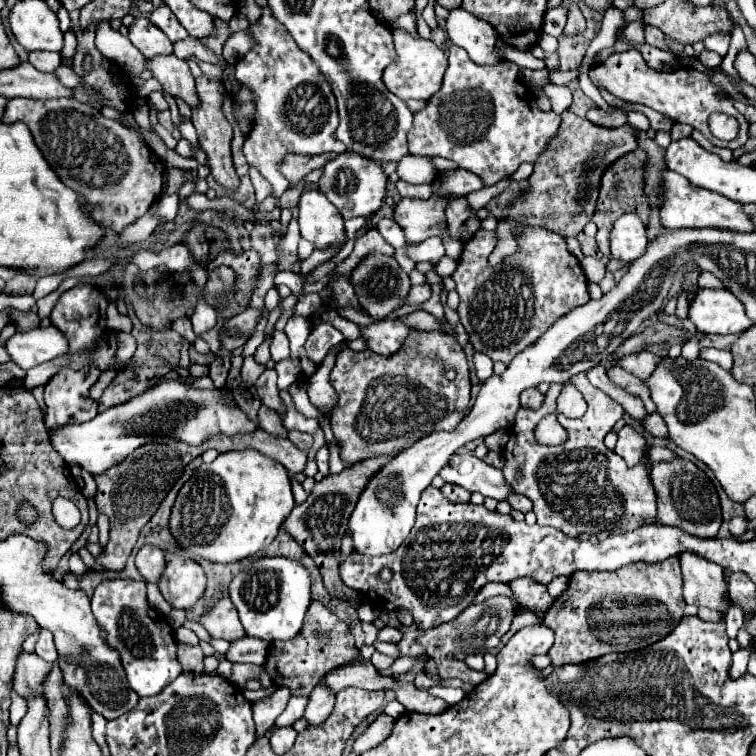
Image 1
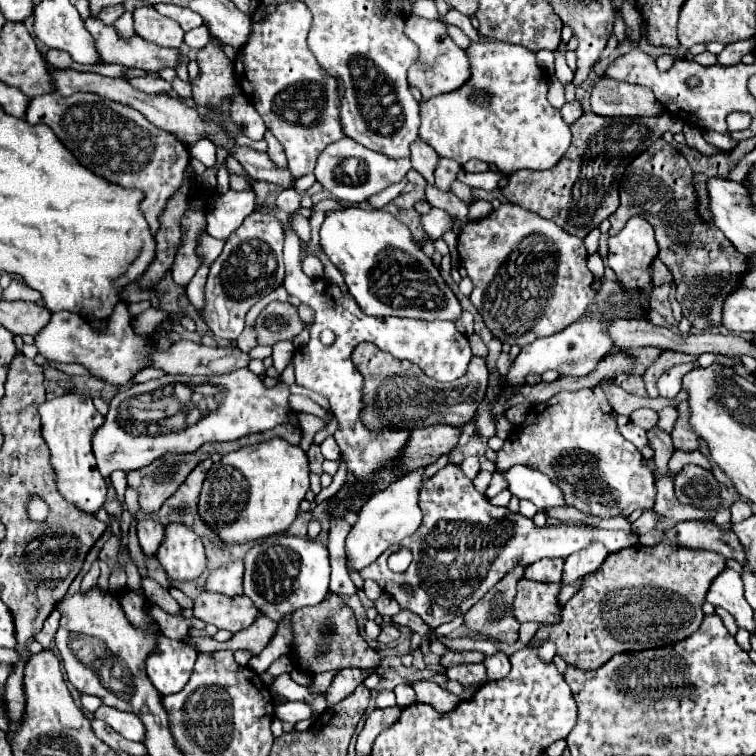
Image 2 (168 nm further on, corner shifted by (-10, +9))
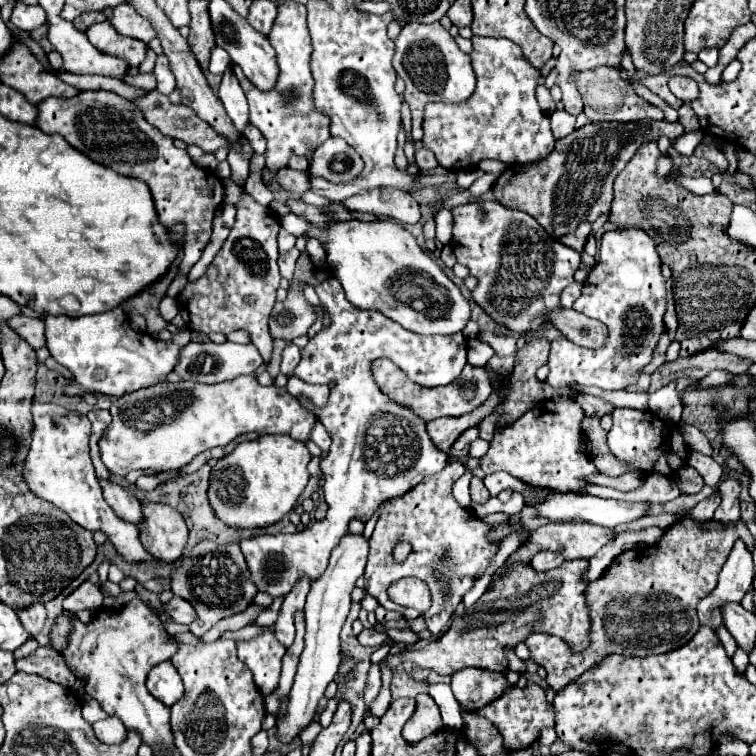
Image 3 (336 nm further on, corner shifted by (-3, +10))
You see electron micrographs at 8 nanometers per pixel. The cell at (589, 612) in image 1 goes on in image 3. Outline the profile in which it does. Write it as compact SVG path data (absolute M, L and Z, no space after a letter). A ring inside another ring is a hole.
M682 518L672 524L654 546L622 552L606 568L604 576L594 580L586 590L592 618L592 644L586 652L572 654L566 642L556 636L528 636L526 646L534 660L546 668L548 686L554 692L560 692L608 654L650 656L686 646L700 628L696 604L716 588L718 574L736 540L746 542L750 552L754 550L754 536L742 520L706 520L704 524L698 524L692 518Z

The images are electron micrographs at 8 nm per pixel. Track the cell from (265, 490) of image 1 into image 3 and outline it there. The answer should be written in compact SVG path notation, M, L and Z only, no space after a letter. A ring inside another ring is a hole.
M286 434L260 436L250 442L240 442L232 454L220 458L210 474L208 498L216 516L238 528L264 528L286 516L302 490L306 488L310 474L306 470L312 454L304 442L296 442Z

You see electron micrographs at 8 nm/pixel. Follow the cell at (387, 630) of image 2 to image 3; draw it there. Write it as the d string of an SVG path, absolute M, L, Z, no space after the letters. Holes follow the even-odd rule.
M370 628L370 630L362 630L358 634L358 640L364 646L380 646L380 644L386 642L386 634L384 632L376 632L374 628Z

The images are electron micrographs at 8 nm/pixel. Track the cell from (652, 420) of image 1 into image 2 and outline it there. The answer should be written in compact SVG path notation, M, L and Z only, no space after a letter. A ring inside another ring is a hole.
M687 401L679 403L677 407L677 421L673 425L673 431L671 431L671 437L673 437L673 445L675 449L683 449L683 451L691 451L691 449L697 449L699 445L699 437L689 429L689 411L687 411Z

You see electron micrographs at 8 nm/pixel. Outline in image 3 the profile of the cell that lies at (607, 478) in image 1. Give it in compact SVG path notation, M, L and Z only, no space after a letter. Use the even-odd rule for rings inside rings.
M556 398L536 404L510 426L498 428L494 432L488 452L480 458L482 472L492 474L502 470L510 476L518 476L518 480L526 482L528 486L540 486L556 492L582 490L586 486L582 476L598 472L592 458L578 450L582 440L582 418L582 408L572 400Z

